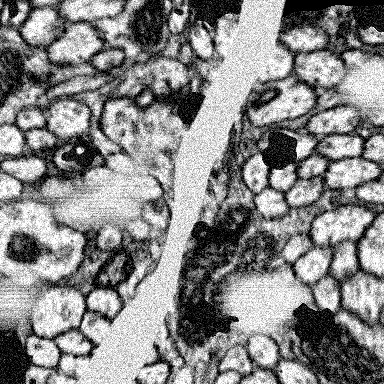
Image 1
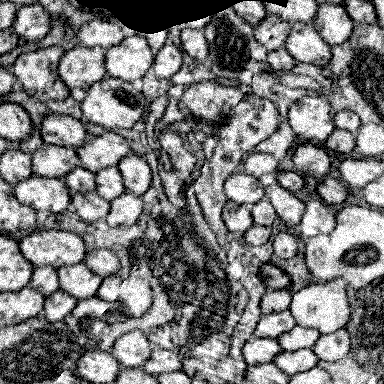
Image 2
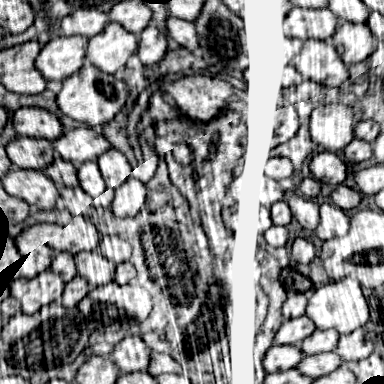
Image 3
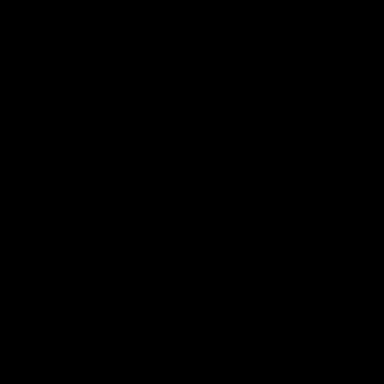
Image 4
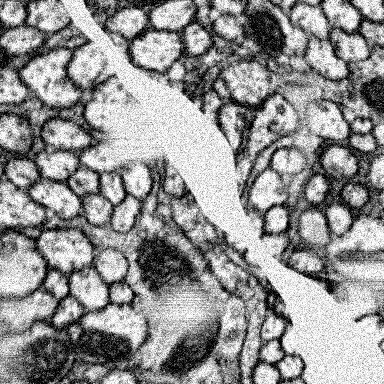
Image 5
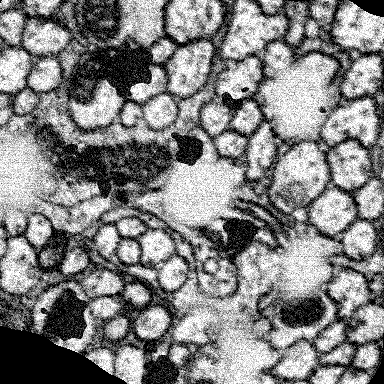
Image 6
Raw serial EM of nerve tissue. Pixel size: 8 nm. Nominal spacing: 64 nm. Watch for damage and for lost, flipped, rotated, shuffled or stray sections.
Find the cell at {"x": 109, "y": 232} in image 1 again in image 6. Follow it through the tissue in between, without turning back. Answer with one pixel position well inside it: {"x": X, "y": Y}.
{"x": 76, "y": 261}

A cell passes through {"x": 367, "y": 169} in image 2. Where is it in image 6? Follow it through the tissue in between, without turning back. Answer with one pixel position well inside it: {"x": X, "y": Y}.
{"x": 129, "y": 363}

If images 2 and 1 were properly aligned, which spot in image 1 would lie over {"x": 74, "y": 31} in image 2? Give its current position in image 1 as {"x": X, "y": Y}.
{"x": 325, "y": 37}

